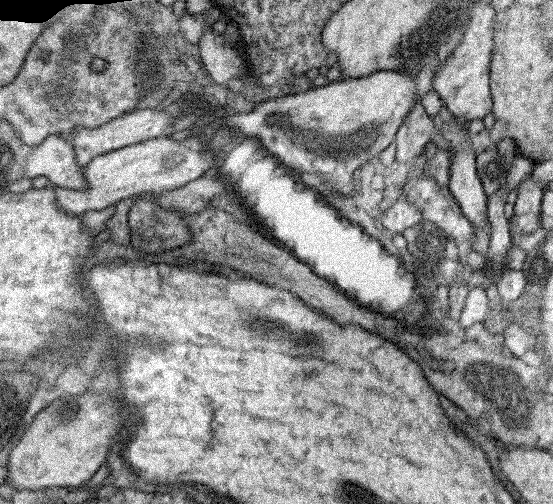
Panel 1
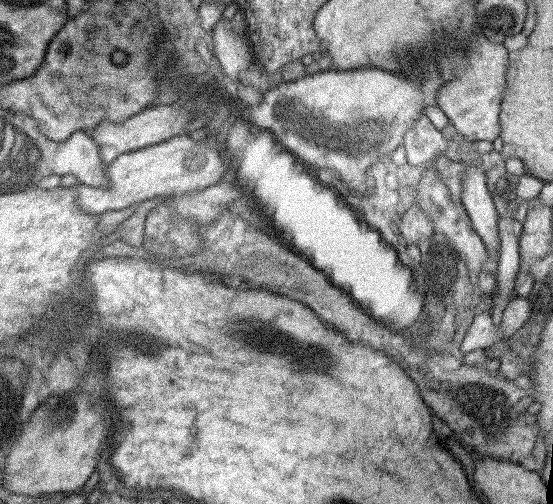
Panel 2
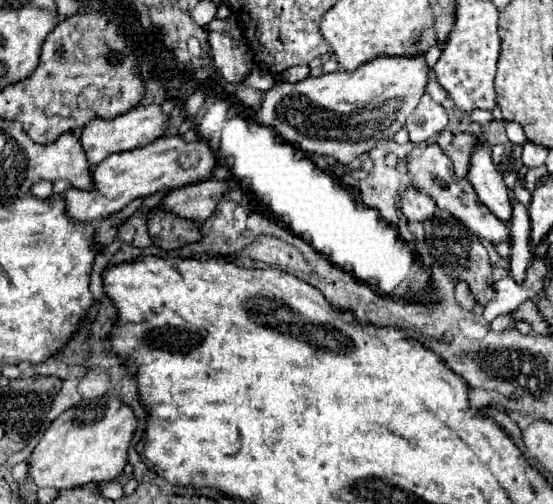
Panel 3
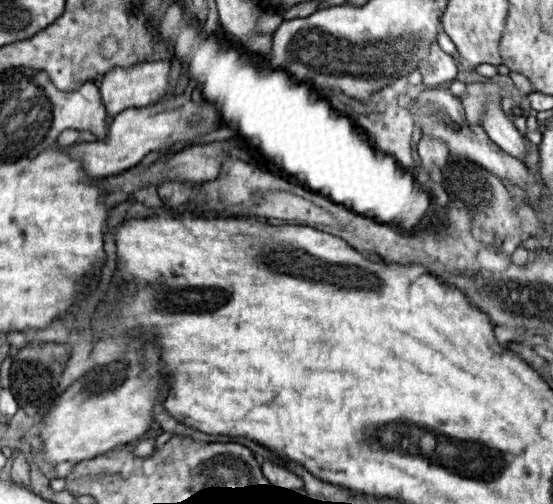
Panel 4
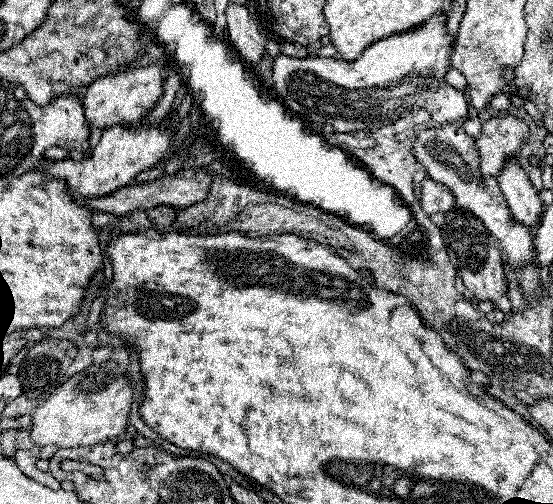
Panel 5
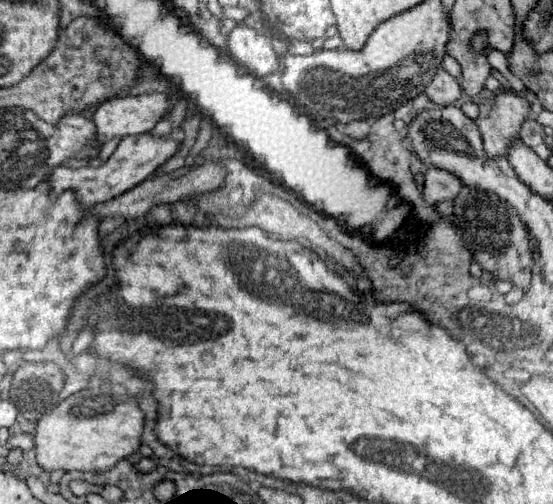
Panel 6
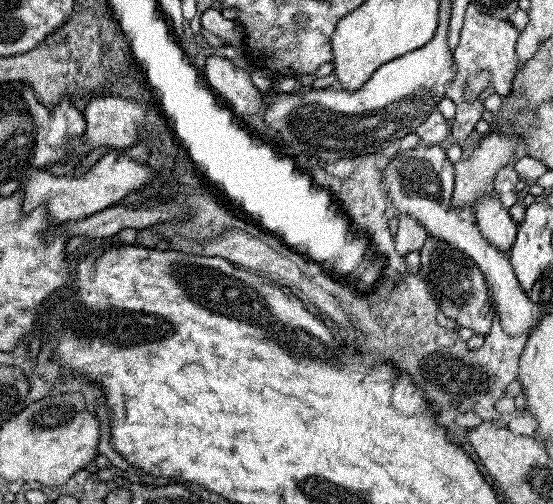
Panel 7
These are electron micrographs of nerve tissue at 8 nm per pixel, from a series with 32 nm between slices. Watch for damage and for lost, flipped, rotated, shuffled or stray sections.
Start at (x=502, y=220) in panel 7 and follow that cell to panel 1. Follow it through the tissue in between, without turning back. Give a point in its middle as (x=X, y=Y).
(x=462, y=181)

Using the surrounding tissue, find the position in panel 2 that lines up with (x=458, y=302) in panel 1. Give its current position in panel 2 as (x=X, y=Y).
(x=463, y=326)

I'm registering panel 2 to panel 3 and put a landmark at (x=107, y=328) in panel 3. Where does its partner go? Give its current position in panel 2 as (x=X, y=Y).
(x=75, y=312)

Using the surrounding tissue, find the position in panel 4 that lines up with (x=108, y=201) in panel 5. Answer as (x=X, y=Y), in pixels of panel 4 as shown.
(x=117, y=181)

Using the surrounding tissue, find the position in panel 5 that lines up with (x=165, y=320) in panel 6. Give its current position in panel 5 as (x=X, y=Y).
(x=142, y=299)

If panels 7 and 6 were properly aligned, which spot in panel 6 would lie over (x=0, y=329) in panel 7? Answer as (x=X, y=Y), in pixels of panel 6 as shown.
(x=29, y=326)

